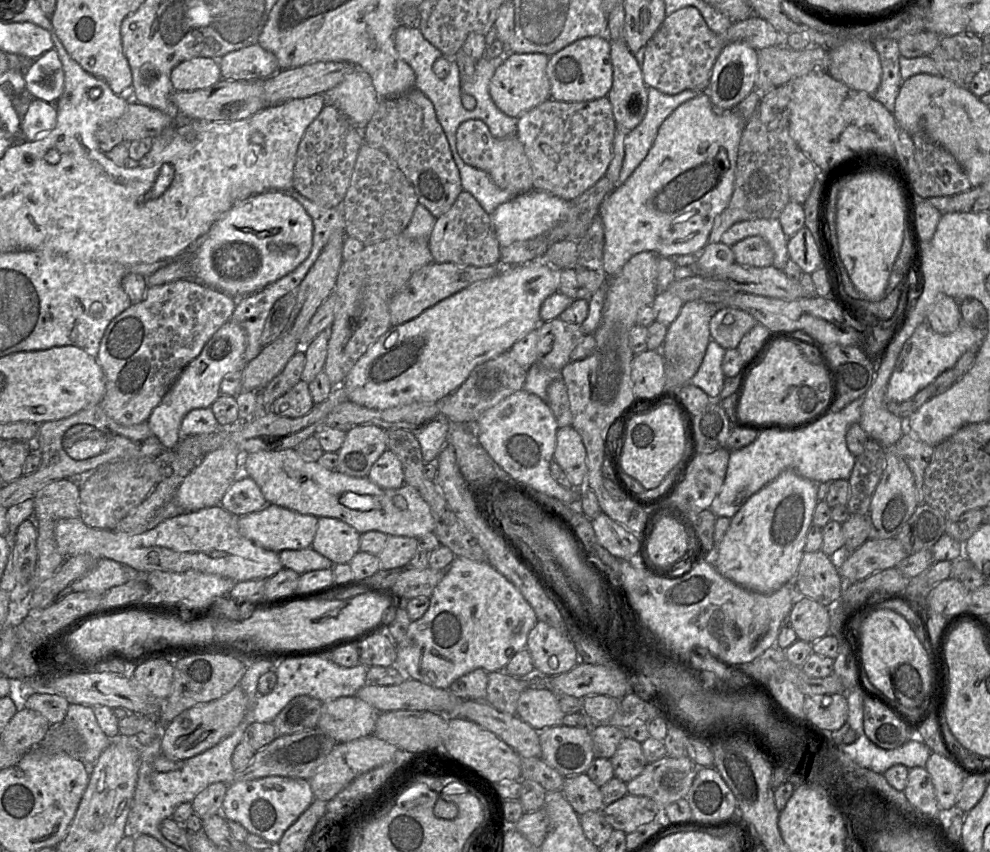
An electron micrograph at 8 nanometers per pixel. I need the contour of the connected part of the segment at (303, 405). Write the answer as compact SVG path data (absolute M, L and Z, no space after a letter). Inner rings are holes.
M300 380L285 394L277 398L270 411L280 417L299 418L308 414L314 407L308 383Z

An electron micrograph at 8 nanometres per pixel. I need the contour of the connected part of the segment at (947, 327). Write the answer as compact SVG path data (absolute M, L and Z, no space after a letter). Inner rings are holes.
M947 295L937 299L926 322L938 334L948 335L954 332L961 324L959 302Z

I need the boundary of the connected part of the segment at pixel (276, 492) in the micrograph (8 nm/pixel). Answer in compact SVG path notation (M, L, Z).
M293 448L243 454L241 475L255 481L269 504L300 514L337 518L354 527L360 534L380 531L388 536L418 538L434 532L430 506L413 486L405 483L396 489L382 488L368 477L346 475L328 470L317 461L305 461Z

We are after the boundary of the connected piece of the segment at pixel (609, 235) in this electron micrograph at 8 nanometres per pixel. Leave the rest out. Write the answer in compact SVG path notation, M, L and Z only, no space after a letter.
M706 93L681 104L664 120L645 159L599 206L604 230L602 260L608 278L638 253L653 252L662 257L699 254L709 243L715 220L727 207L734 190L738 148L746 122L737 110L718 111Z

